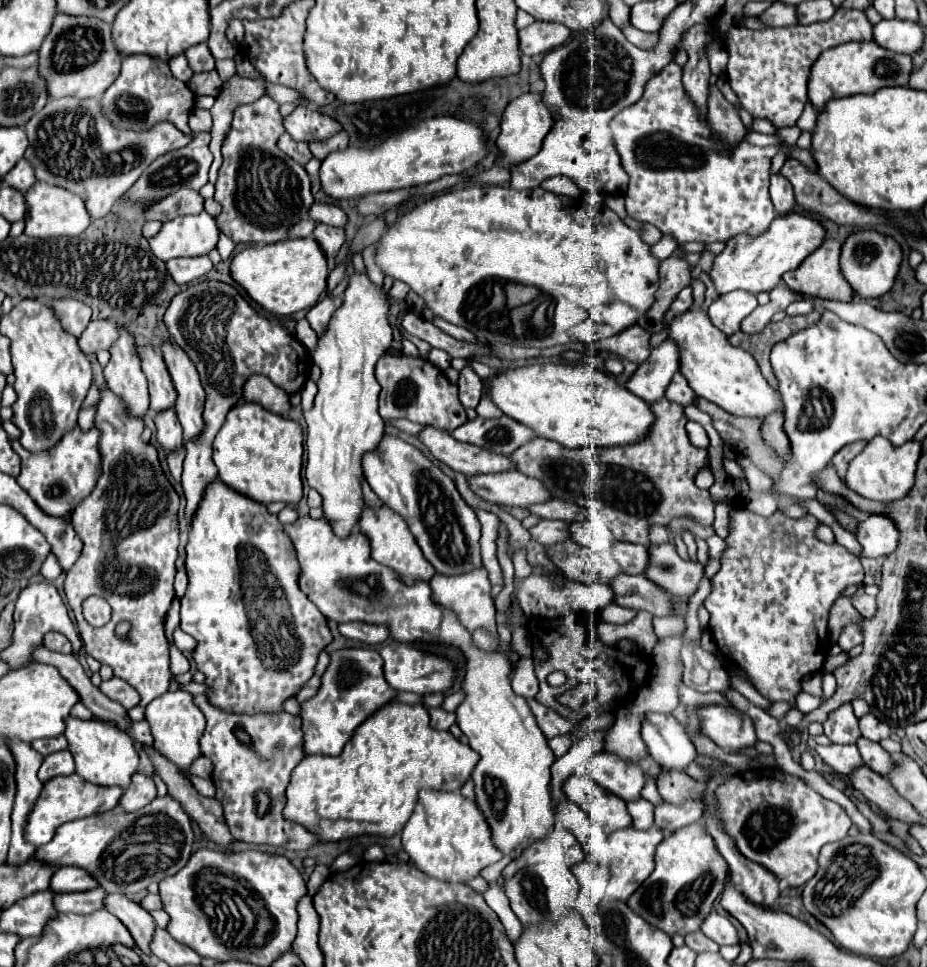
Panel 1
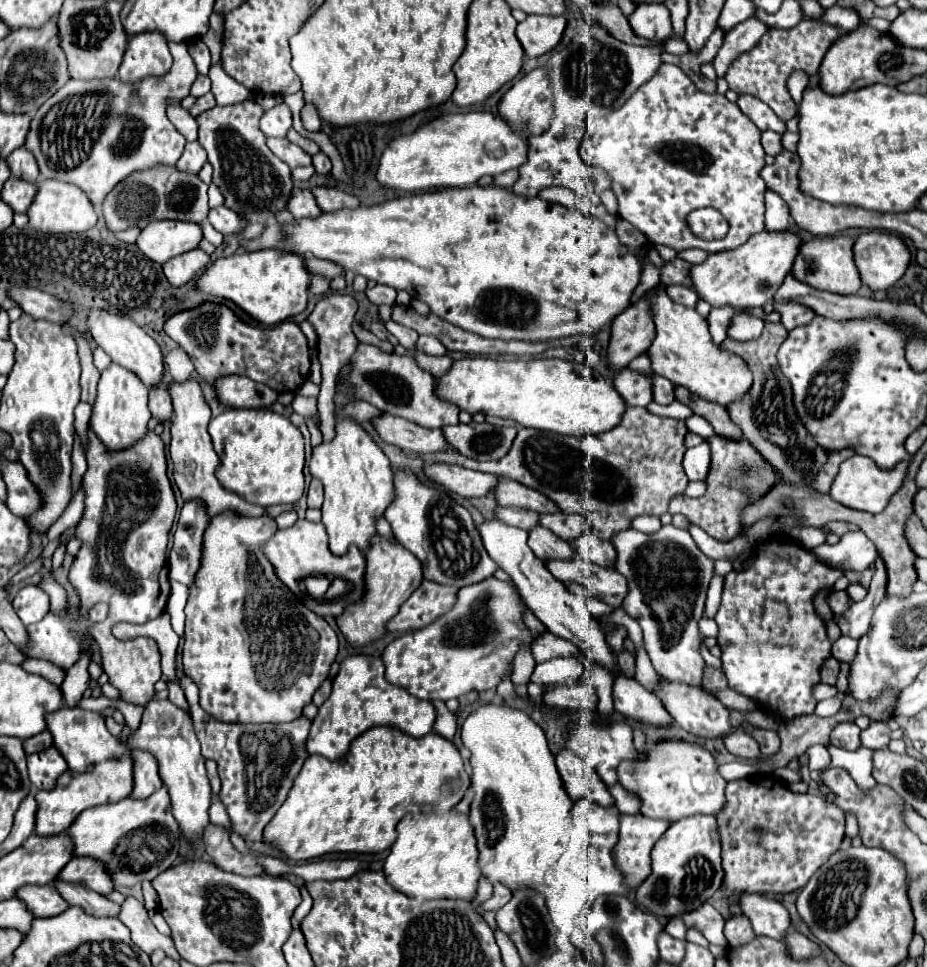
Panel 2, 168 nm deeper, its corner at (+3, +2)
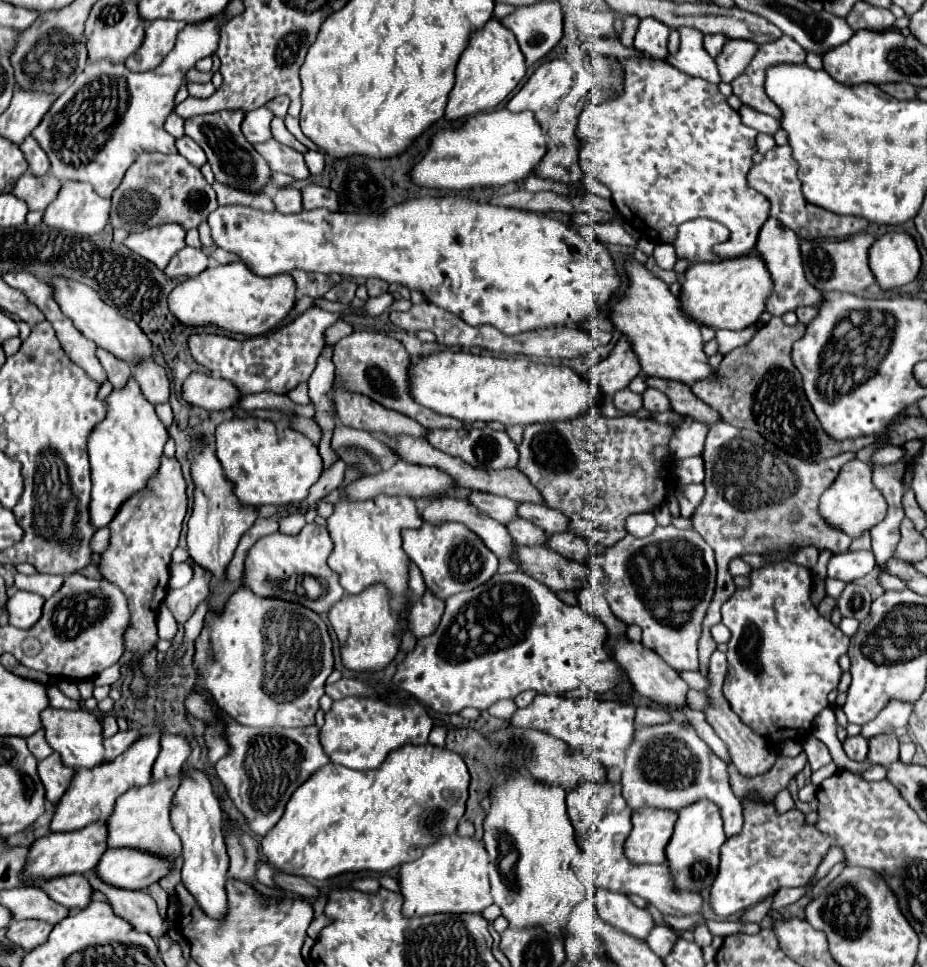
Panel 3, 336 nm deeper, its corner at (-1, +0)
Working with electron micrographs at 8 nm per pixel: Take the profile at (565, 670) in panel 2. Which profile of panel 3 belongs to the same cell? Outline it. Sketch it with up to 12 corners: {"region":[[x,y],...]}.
{"region":[[523,572],[445,600],[393,682],[439,714],[565,694],[605,626]]}

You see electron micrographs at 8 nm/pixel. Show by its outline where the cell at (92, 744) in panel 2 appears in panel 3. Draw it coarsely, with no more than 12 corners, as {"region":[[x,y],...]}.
{"region":[[45,708],[47,744],[71,768],[103,762],[93,712]]}

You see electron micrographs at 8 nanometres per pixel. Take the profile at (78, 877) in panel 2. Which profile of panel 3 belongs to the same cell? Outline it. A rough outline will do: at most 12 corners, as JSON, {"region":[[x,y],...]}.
{"region":[[109,848],[95,872],[145,890],[173,870],[135,848]]}

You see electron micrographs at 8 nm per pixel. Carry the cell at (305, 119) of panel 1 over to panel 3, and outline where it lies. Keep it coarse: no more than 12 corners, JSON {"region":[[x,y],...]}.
{"region":[[265,106],[245,112],[243,136],[251,144],[267,142],[273,114]]}

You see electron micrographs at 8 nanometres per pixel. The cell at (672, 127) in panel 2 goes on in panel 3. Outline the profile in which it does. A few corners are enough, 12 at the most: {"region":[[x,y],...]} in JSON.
{"region":[[623,60],[585,106],[583,172],[641,238],[729,228],[755,248],[757,132],[715,84]]}

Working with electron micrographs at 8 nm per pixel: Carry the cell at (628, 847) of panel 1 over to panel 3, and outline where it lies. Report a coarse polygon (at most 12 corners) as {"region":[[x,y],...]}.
{"region":[[633,810],[625,856],[663,864],[677,812]]}

